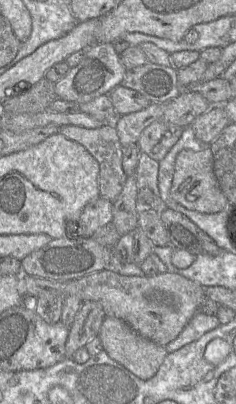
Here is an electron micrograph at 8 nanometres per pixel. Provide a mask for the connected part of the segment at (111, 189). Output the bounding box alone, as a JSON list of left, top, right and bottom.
[59,124,127,203]

